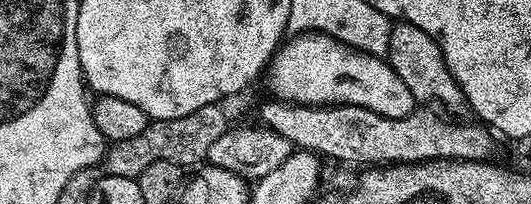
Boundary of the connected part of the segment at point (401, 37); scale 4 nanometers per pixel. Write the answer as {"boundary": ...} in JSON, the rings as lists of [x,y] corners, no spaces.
{"boundary":[[[394,21],[389,27],[387,61],[395,76],[407,84],[407,92],[411,92],[414,103],[440,104],[442,107],[462,105],[463,95],[443,60],[441,49],[427,32],[423,32],[423,28],[415,28],[410,22]]]}

